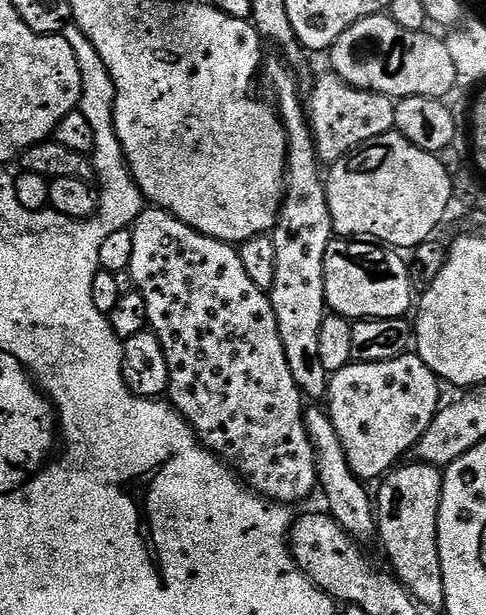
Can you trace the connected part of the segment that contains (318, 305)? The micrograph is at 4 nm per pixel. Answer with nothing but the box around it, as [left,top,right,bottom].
[263,56,335,402]

